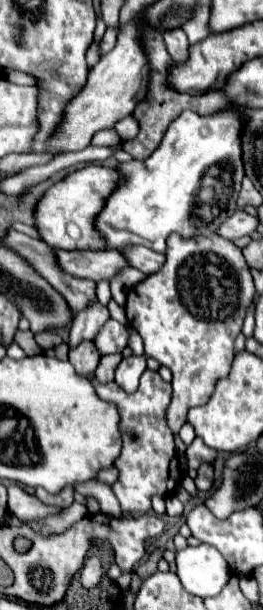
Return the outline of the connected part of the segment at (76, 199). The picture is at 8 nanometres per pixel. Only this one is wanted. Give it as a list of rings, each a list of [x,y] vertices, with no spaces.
[[[91,164],[51,186],[43,194],[35,212],[37,230],[41,238],[51,248],[61,248],[61,250],[95,250],[95,252],[105,250],[107,246],[103,246],[103,238],[99,238],[99,232],[95,230],[95,214],[103,210],[103,202],[107,202],[111,190],[119,186],[119,182],[123,182],[123,178],[115,174],[115,168]]]

